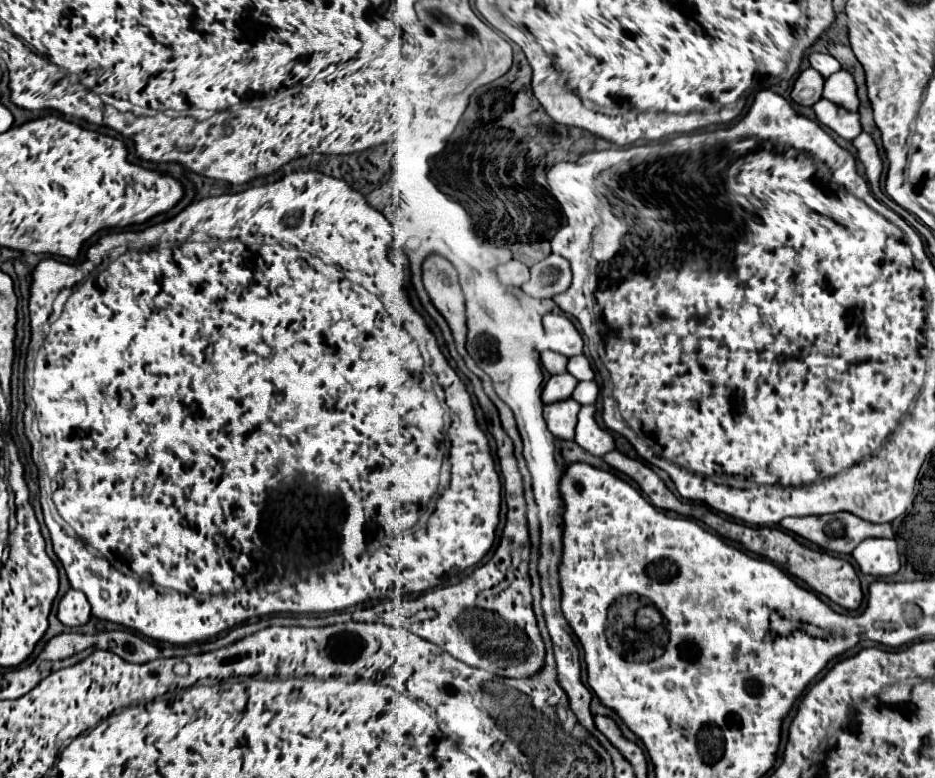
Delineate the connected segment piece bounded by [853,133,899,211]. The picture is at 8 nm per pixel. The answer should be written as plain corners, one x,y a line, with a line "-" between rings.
861,133
861,135
853,141
853,145
857,147
859,159
861,159
863,167
865,167
865,175
867,175
867,179
869,179
871,193
873,193
881,203
885,203
889,209
895,211
899,205
879,189
879,175
881,175
883,165
881,165
881,157
879,157
877,145
873,143
871,135
869,135
869,133

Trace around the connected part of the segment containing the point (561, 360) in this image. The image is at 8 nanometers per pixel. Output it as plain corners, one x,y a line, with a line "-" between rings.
543,351
541,353
541,363
551,375
555,375
555,373
567,373
569,359
561,353
555,353
555,351

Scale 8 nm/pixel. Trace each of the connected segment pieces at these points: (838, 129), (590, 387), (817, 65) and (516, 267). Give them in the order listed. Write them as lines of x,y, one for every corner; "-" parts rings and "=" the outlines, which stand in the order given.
821,99
813,105
813,111
817,115
817,119
827,125
831,131
835,131
839,137
853,141
857,137
857,133
861,133
861,123
859,123
859,113
849,113
847,109
=
581,381
573,393
573,399
577,399
581,405
593,405
599,397
599,385
595,381
=
811,53
811,55
809,55
809,61
811,61
811,67
817,69
825,79
843,69
841,63
839,63
835,57
823,55
823,53
=
509,261
505,265
499,265
497,267
497,275
499,275
499,281
507,287
521,287
525,281
529,281
529,267
523,265
521,261

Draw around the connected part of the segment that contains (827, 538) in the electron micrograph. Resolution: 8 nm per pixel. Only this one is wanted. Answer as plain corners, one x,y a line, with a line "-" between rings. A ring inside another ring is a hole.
841,511
841,513
831,513
831,515
813,515
813,517
785,517
781,521
781,527
787,531
793,531
805,539
809,539
811,543
819,545
825,551
833,551
833,553
853,553
853,549
869,537
893,537
891,525
885,523
869,523
863,521
861,517
855,517
853,513

